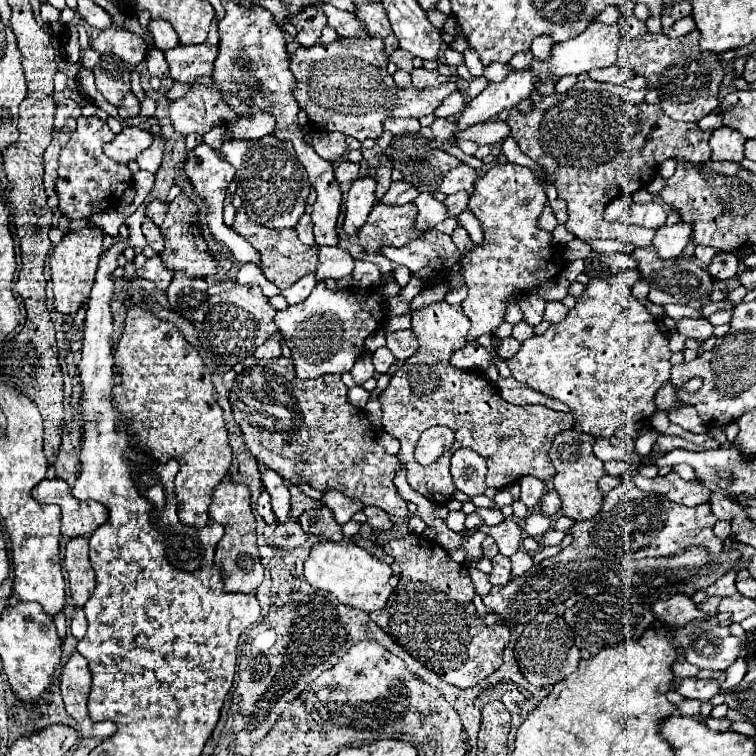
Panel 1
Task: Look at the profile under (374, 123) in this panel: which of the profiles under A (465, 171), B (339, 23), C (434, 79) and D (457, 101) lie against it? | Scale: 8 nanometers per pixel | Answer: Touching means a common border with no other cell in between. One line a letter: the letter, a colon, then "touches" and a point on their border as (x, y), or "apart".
A: apart
B: touches (354, 37)
C: touches (428, 86)
D: touches (443, 100)

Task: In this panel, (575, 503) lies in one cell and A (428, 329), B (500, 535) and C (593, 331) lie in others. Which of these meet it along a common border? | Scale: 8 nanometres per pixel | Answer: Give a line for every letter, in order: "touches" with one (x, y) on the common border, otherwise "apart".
A: touches (551, 446)
B: apart
C: touches (585, 432)

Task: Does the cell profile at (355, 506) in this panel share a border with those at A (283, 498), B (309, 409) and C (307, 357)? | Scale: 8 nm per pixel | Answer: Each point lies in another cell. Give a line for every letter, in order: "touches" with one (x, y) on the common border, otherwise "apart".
A: apart
B: touches (346, 495)
C: apart

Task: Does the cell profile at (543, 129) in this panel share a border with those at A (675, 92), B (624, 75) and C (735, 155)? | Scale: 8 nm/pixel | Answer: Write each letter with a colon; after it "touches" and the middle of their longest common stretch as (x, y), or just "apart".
A: touches (676, 119)
B: touches (611, 82)
C: touches (710, 145)

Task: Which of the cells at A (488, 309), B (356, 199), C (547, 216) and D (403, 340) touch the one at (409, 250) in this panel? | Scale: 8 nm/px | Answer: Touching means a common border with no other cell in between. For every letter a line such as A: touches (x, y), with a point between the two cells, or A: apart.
A: touches (460, 263)
B: apart
C: apart
D: apart

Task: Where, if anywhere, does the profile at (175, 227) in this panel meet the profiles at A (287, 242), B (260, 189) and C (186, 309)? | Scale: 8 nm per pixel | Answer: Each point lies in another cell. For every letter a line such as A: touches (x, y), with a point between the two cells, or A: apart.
A: apart
B: apart
C: touches (190, 275)

